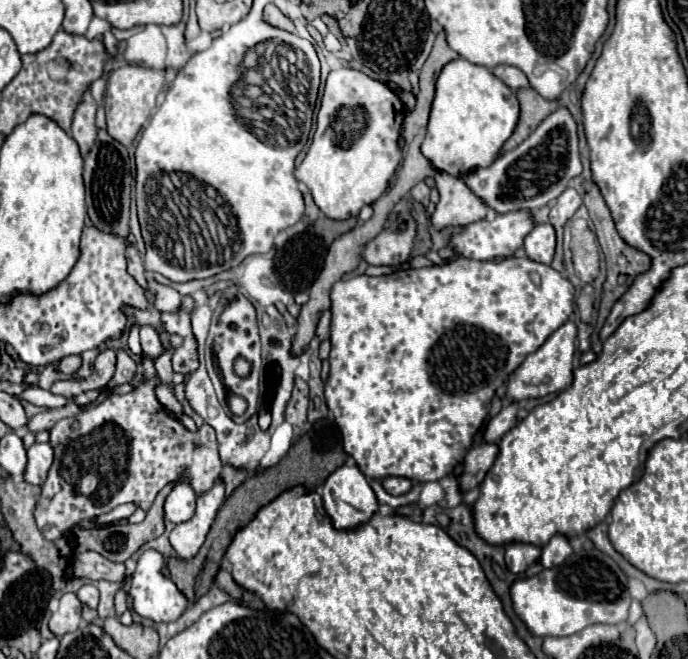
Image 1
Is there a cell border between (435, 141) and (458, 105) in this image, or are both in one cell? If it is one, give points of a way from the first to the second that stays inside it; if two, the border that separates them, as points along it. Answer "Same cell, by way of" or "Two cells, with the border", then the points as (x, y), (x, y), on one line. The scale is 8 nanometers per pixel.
Same cell, by way of (445, 123)

